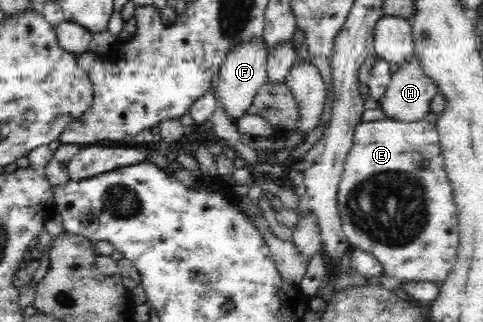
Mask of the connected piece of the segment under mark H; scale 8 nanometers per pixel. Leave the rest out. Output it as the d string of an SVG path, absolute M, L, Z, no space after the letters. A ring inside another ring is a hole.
M415 55L392 75L387 88L386 94L383 94L382 100L379 100L377 104L384 110L386 118L404 122L416 122L425 118L425 114L431 111L432 100L440 94L437 84L431 78L427 78L419 58Z

